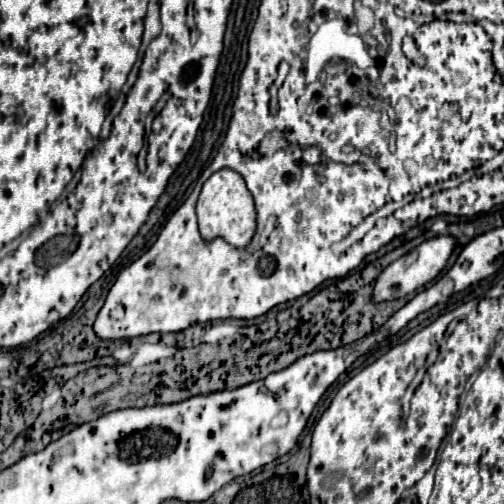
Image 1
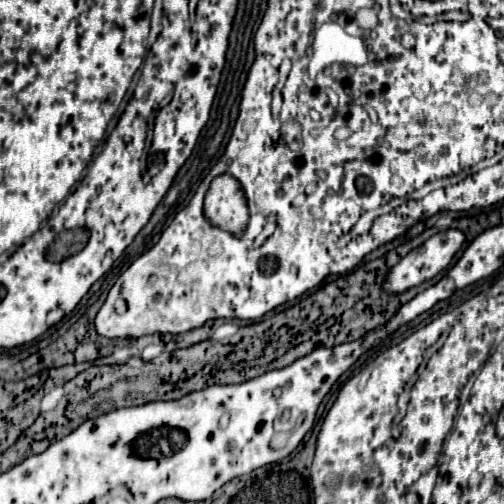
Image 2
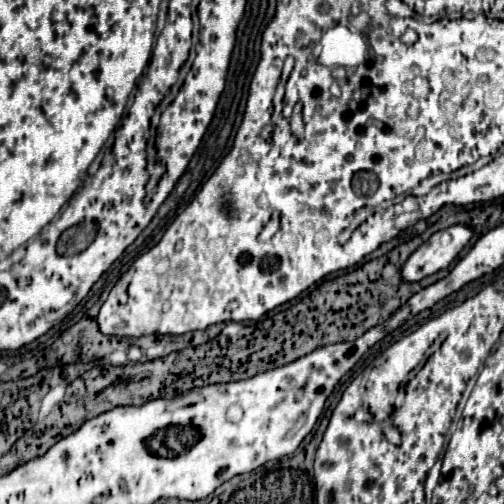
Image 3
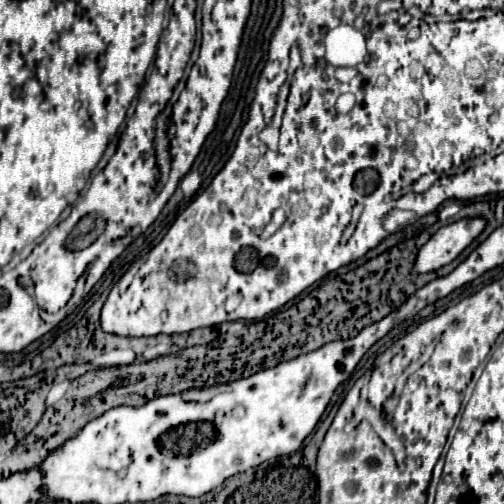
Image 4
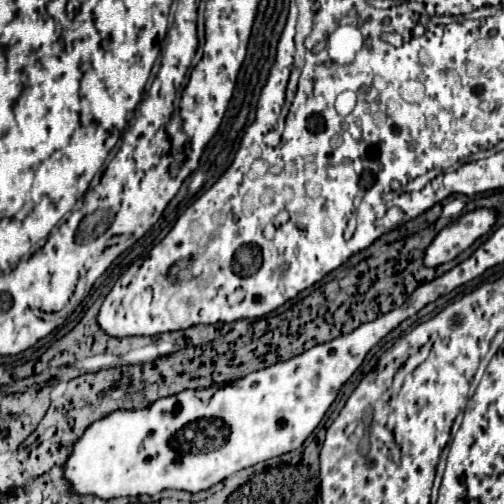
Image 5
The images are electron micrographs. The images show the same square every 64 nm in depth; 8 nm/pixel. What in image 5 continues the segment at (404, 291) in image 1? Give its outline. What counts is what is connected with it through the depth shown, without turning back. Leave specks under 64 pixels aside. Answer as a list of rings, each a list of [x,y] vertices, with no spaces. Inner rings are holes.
[[[480,208],[468,214],[462,214],[446,228],[442,228],[436,238],[424,250],[424,266],[436,268],[444,262],[454,260],[460,252],[474,244],[476,238],[486,234],[496,222],[496,212],[488,208]]]

